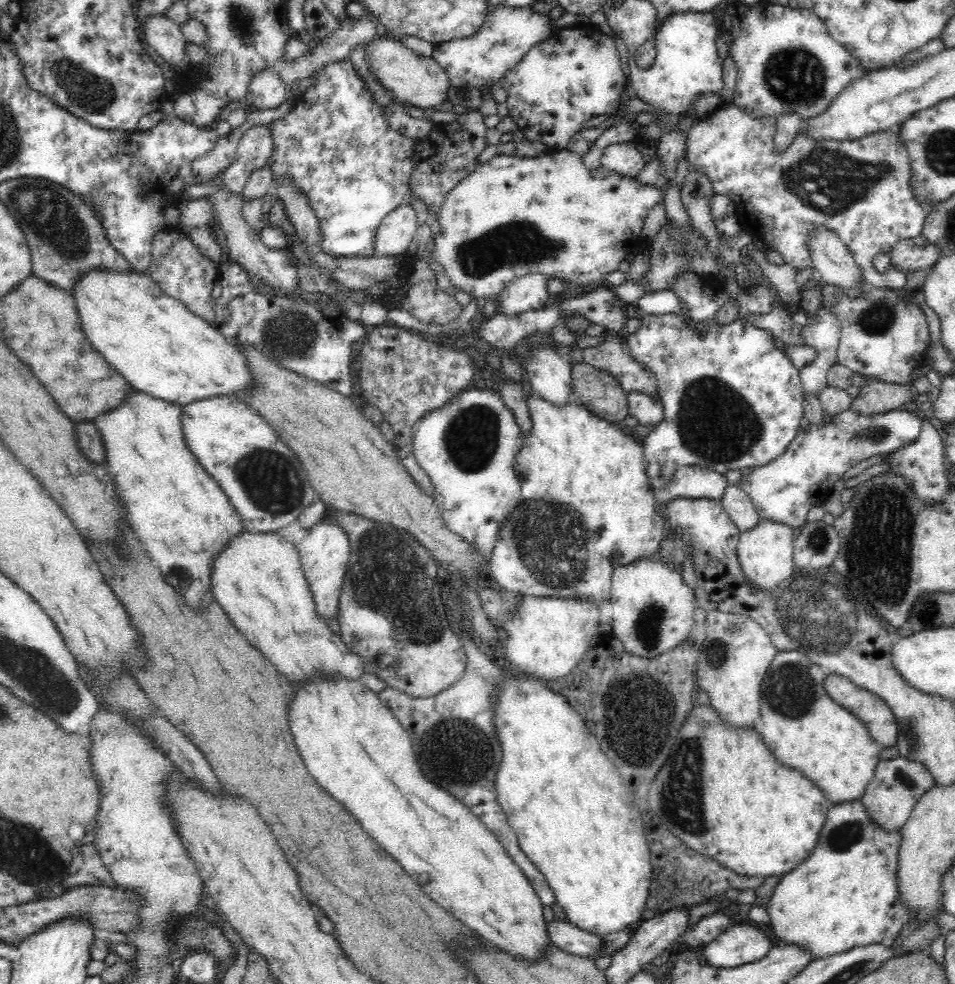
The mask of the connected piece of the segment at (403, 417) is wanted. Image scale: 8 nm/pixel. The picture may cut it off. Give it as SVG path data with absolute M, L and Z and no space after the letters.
M378 325L370 327L363 338L360 352L360 384L363 390L364 400L375 406L384 416L384 420L392 426L395 437L395 450L403 461L404 468L408 474L418 483L418 487L429 498L434 500L434 488L432 481L427 478L426 473L420 469L420 465L413 459L412 454L412 431L415 422L422 418L429 410L444 406L446 402L458 396L471 382L476 373L476 362L465 351L457 350L452 346L438 345L432 339L422 339L418 333L402 327L389 327Z

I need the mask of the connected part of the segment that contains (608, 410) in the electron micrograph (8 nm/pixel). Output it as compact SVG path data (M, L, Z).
M586 364L571 367L572 399L609 423L622 425L627 416L627 394L610 374Z

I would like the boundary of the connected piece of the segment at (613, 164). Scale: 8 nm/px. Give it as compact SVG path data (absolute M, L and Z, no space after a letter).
M639 141L612 144L604 148L601 157L601 166L616 174L632 177L644 168L644 160L640 153Z

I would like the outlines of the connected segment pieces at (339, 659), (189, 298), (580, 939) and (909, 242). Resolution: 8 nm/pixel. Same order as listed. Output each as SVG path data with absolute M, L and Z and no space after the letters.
M250 533L230 538L226 547L215 555L210 568L210 593L228 615L233 626L245 636L288 680L302 684L306 678L318 674L339 674L344 678L362 676L364 667L358 654L350 652L340 637L330 632L327 622L314 613L314 599L304 576L295 545L286 542L278 533Z
M173 229L157 232L153 261L146 271L164 293L178 299L190 312L208 324L216 326L215 298L212 292L219 280L219 267L200 252L190 237L180 237Z
M554 917L550 921L544 920L544 923L548 942L568 954L594 960L596 950L602 946L602 937L586 933L568 921Z
M922 235L897 242L888 252L889 268L898 269L902 273L929 271L938 260L938 249L930 245Z

